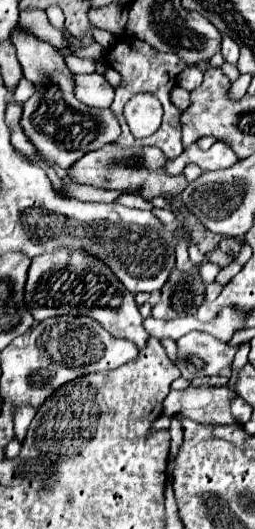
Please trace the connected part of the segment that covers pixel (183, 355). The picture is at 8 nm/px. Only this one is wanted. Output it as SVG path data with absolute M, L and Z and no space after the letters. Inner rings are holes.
M190 331L176 341L178 345L178 369L184 379L192 381L206 375L222 375L230 369L238 347L228 347L210 333Z

